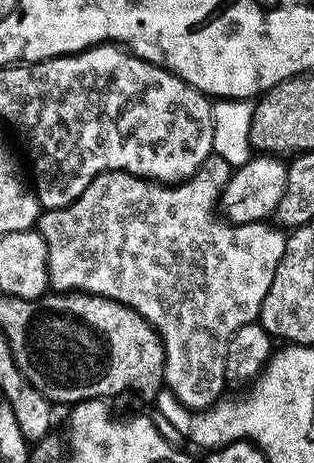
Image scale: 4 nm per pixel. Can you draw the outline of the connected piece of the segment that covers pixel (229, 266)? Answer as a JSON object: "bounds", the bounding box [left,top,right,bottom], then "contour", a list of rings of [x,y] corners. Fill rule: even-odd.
{"bounds":[38,153,287,411],"contour":[[[211,153],[196,173],[175,184],[153,182],[151,178],[140,178],[138,175],[128,174],[124,170],[110,170],[106,175],[109,182],[105,186],[103,177],[94,179],[86,188],[86,192],[82,192],[82,196],[78,196],[76,202],[71,202],[70,205],[63,206],[57,210],[44,210],[38,223],[40,235],[46,240],[46,248],[48,249],[48,281],[53,291],[97,294],[103,298],[107,297],[110,300],[119,302],[122,294],[116,291],[116,286],[112,281],[133,282],[134,285],[140,286],[141,292],[148,298],[129,297],[127,299],[128,307],[142,315],[154,327],[156,333],[160,335],[164,345],[164,377],[162,382],[163,385],[168,385],[165,386],[167,393],[173,394],[176,397],[176,401],[182,403],[185,408],[191,408],[195,411],[207,410],[209,406],[219,401],[225,393],[226,348],[230,344],[234,332],[238,332],[238,328],[242,328],[246,324],[256,322],[259,319],[262,300],[266,300],[266,292],[270,292],[270,284],[274,280],[274,272],[277,271],[277,266],[281,262],[282,252],[285,251],[287,242],[287,233],[283,229],[277,228],[271,221],[230,222],[218,213],[220,192],[230,180],[233,169],[234,167],[228,161],[217,154]]]}

